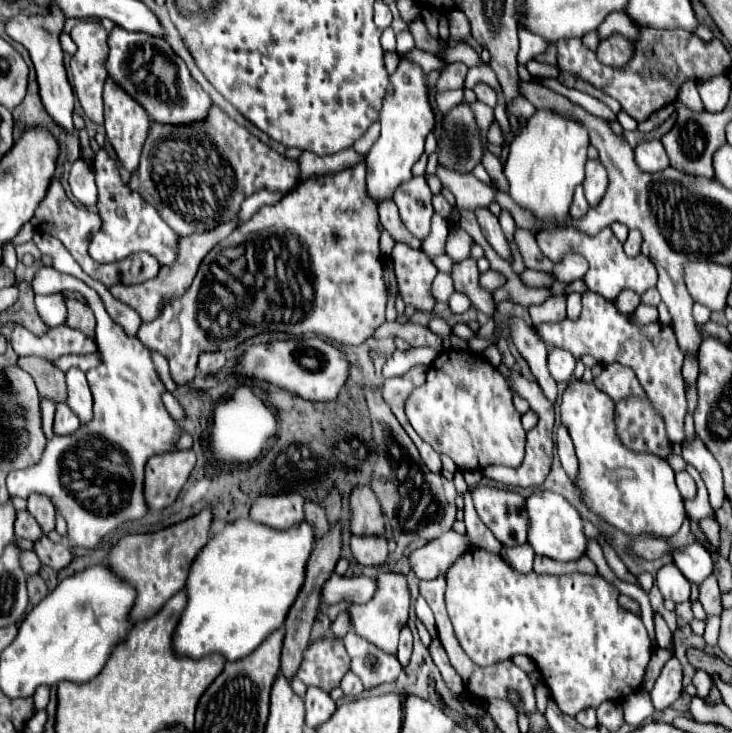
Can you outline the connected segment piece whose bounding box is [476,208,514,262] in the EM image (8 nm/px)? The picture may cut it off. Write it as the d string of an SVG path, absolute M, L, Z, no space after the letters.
M486 208L476 210L476 216L478 216L478 224L480 224L482 234L486 236L488 244L496 250L498 256L512 262L514 256L512 256L512 250L510 250L510 242L508 242L506 234L502 232L502 228L498 224L498 218L494 214L490 214L490 210L486 210Z

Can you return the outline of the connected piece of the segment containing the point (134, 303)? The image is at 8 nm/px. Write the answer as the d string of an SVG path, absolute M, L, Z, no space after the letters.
M234 218L234 220L230 220L230 222L224 222L224 224L216 226L216 228L210 230L210 232L192 234L192 236L182 238L182 240L180 240L180 248L178 248L178 258L176 258L174 264L162 266L156 278L146 280L146 282L142 282L142 284L132 284L132 286L122 286L122 284L118 284L118 286L110 288L112 296L118 298L118 300L122 300L124 304L132 306L132 308L140 314L142 322L152 322L152 320L156 320L156 316L160 316L160 310L164 310L164 306L166 306L170 300L180 298L180 296L190 288L190 284L192 284L192 280L194 280L194 276L196 276L196 272L198 272L198 266L200 266L200 262L204 260L204 256L236 228L236 222L238 222L238 220Z

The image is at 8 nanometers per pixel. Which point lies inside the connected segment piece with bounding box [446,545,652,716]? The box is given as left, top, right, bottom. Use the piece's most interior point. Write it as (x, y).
(588, 649)

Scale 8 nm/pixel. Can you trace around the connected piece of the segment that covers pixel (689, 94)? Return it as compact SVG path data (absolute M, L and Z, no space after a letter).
M684 82L682 88L680 88L680 94L678 94L678 100L682 104L686 104L686 108L694 108L694 110L706 110L702 100L700 100L700 94L696 90L696 82Z

